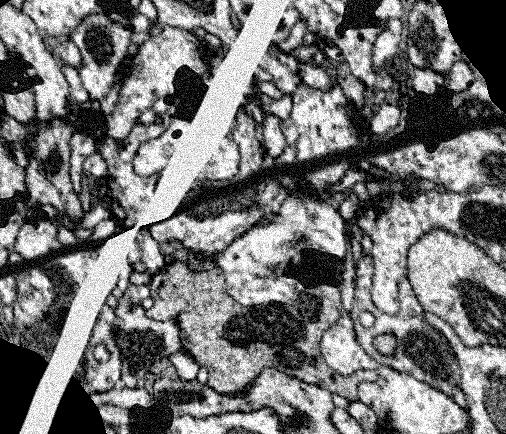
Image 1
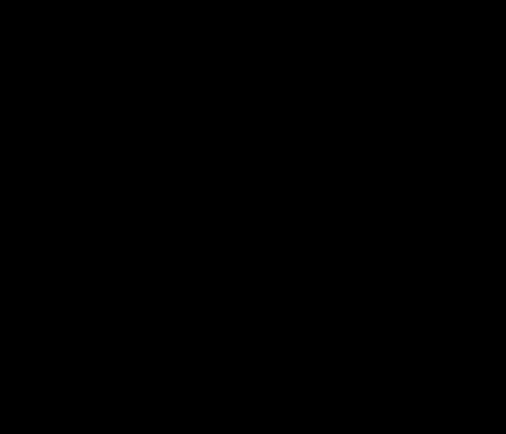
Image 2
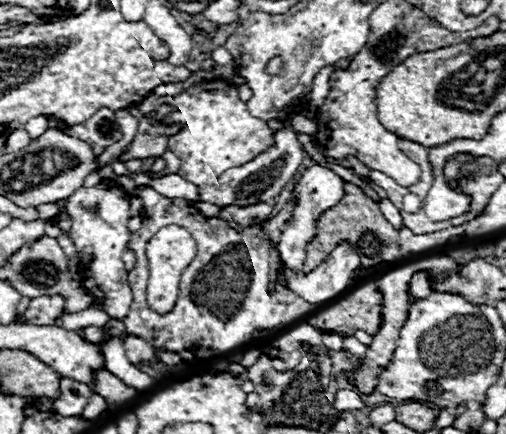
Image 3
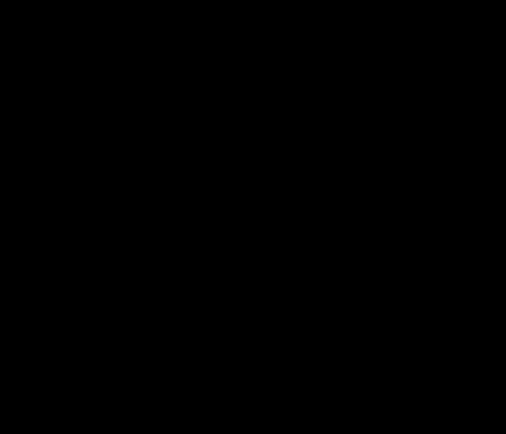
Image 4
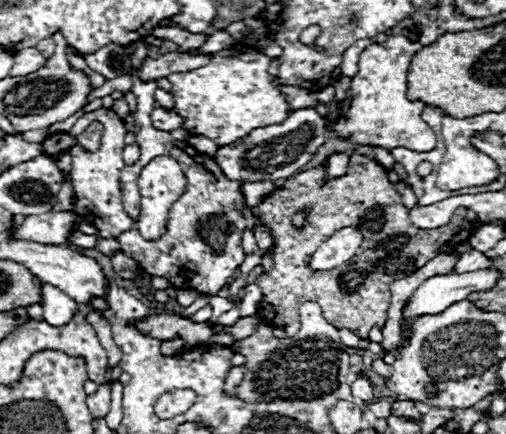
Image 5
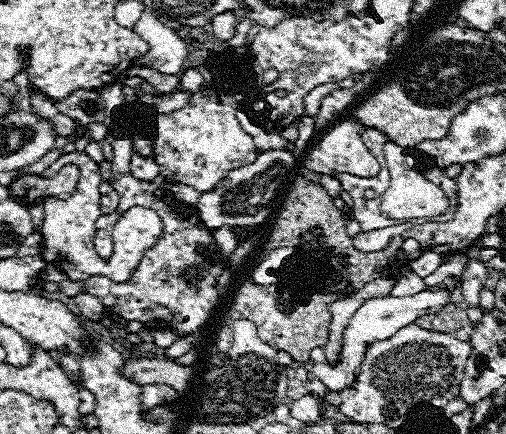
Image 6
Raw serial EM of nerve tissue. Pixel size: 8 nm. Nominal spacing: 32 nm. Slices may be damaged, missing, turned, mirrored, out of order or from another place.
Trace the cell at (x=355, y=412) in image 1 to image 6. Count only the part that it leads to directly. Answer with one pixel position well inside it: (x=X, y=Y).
(x=427, y=264)

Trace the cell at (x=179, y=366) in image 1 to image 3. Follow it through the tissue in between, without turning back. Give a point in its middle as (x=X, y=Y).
(x=352, y=345)

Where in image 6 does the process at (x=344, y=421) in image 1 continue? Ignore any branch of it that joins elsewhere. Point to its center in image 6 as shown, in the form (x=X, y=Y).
(x=411, y=285)

